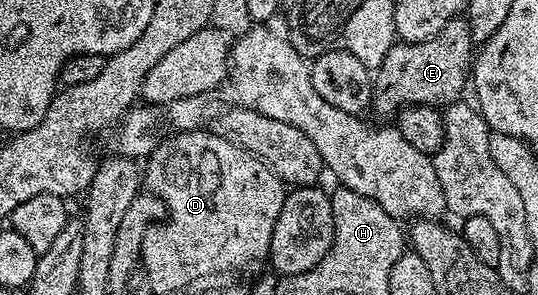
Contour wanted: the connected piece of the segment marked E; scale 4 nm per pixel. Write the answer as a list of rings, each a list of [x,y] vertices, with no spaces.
[[[467,19],[446,22],[434,38],[417,44],[397,42],[386,54],[380,68],[375,69],[371,107],[377,113],[383,108],[400,109],[410,104],[447,106],[457,103],[470,84],[474,45]]]

